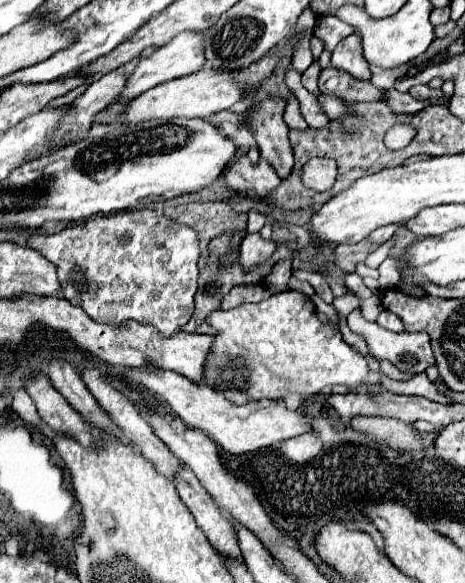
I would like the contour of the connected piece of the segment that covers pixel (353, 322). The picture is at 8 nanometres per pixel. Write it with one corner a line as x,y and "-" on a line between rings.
354,309
350,315
348,315
348,327
362,335
366,339
366,343
370,343
370,351
376,355
376,357
386,357
388,361
392,361
398,369
406,371
406,373
424,373
430,365
436,365
434,361
434,353
430,349
430,337
426,331
420,331
420,333
394,333
394,331
388,331
384,327
380,327
378,323
368,323
360,309

